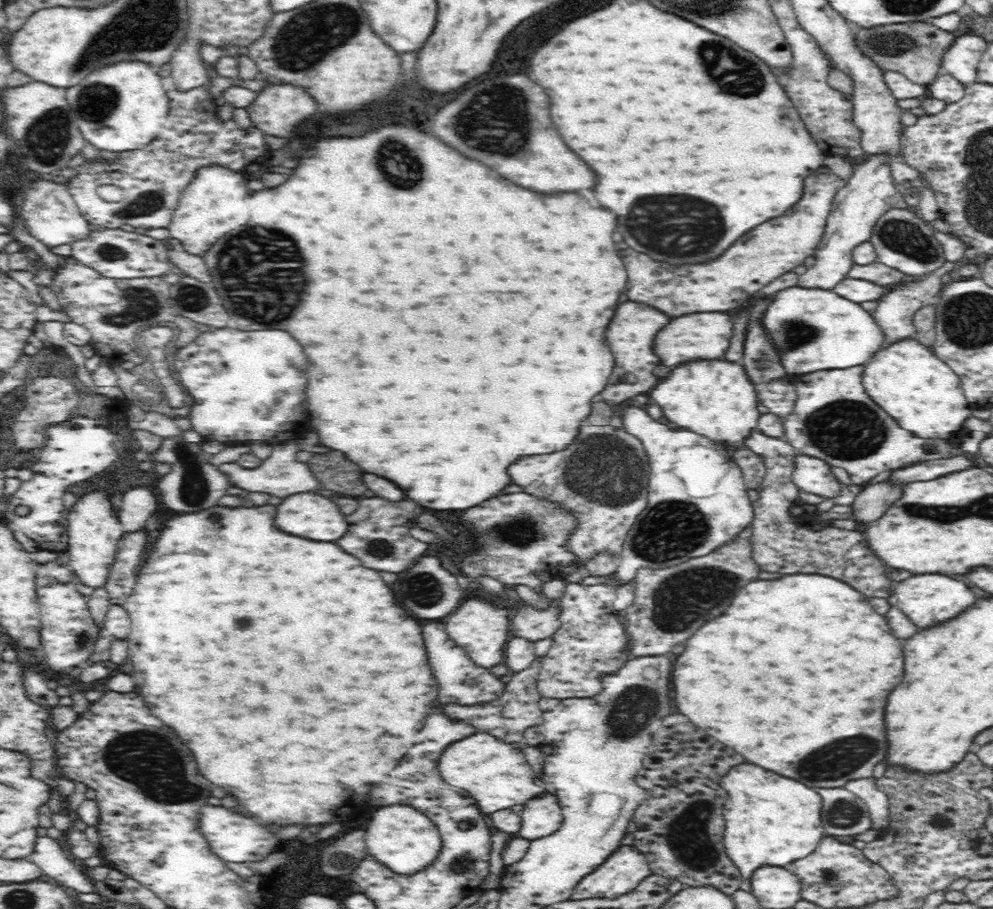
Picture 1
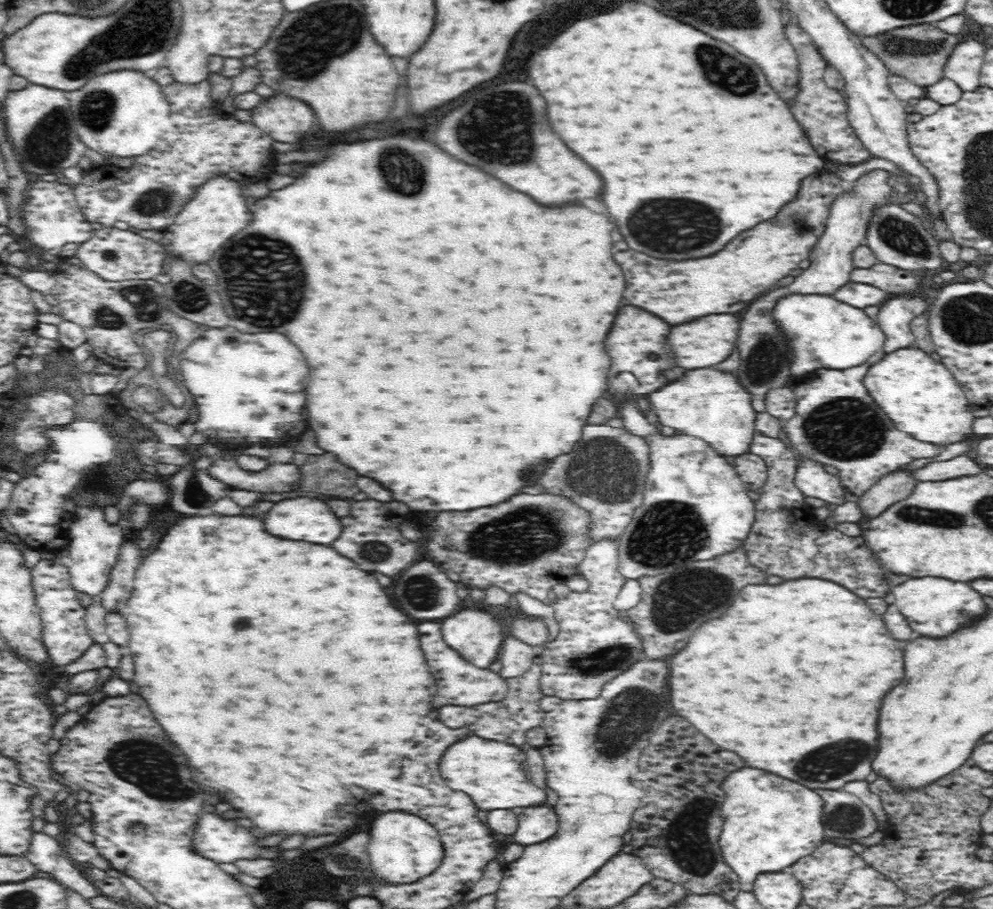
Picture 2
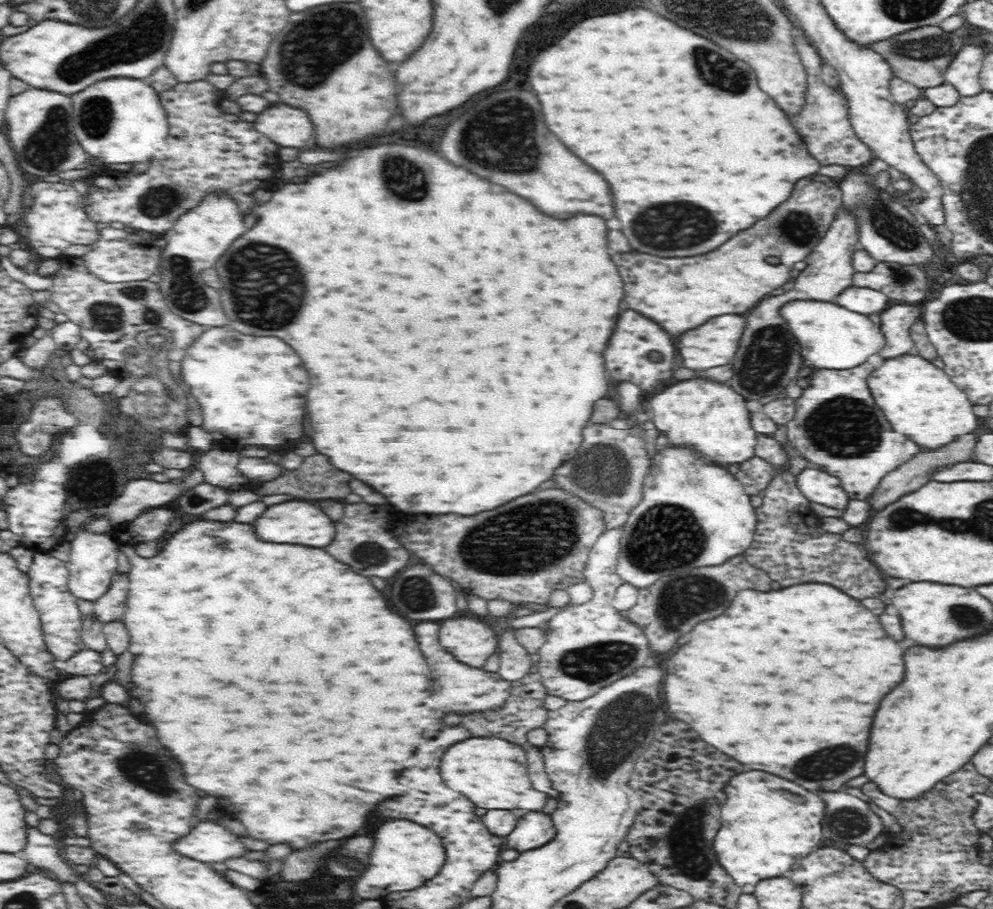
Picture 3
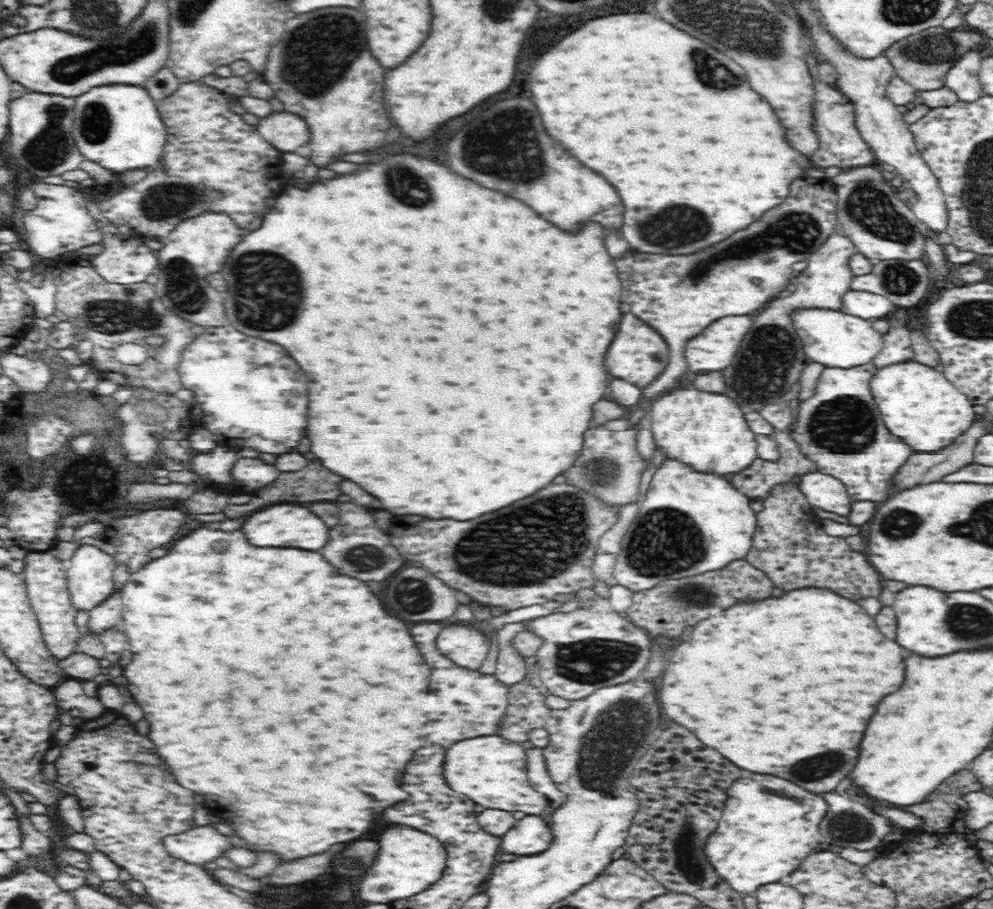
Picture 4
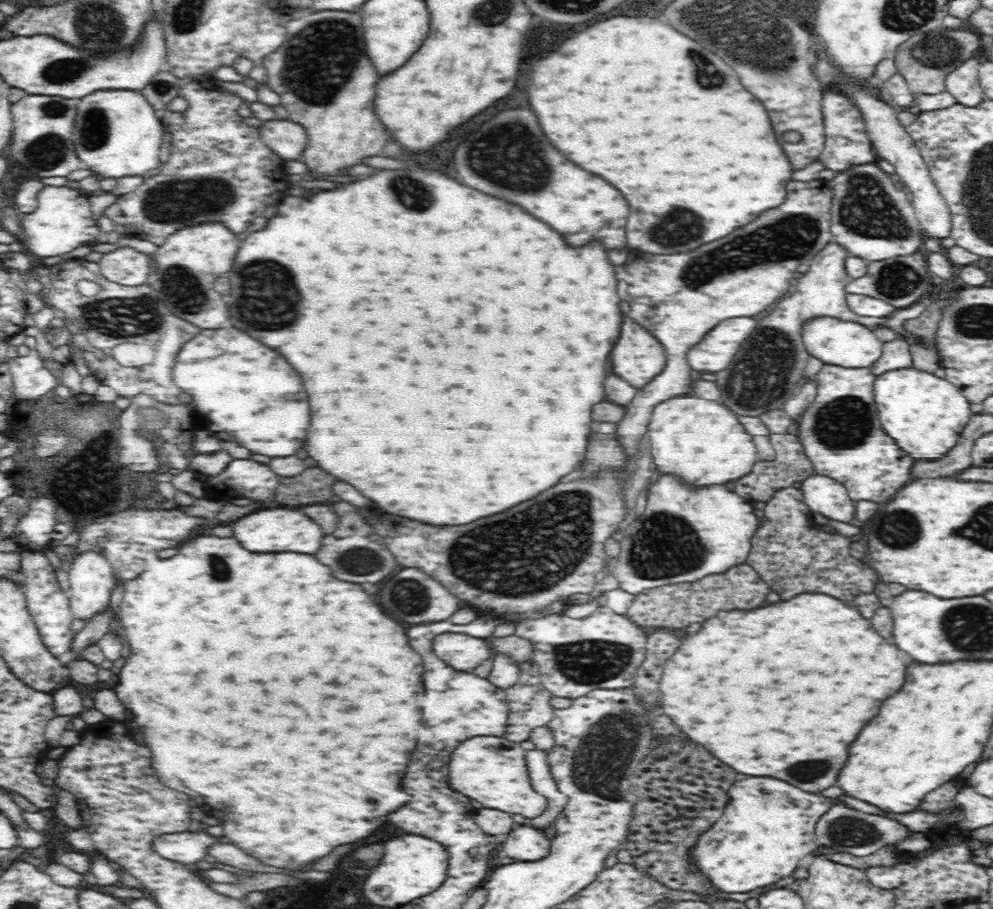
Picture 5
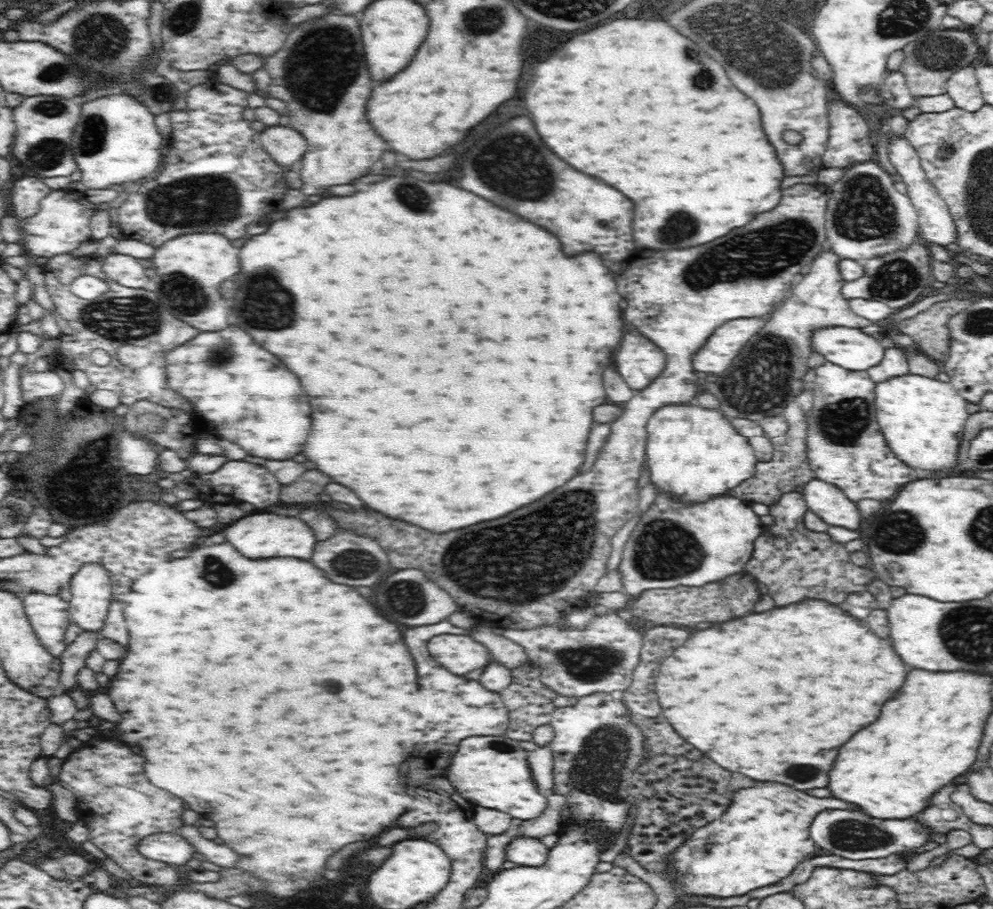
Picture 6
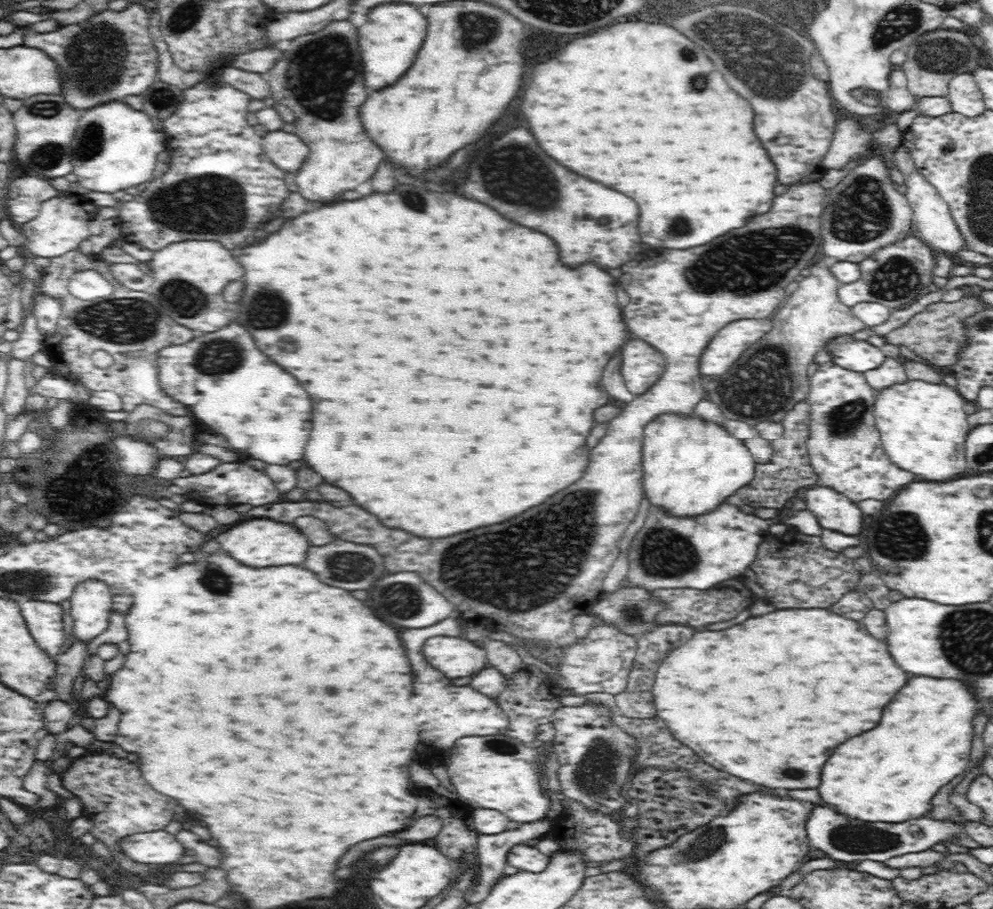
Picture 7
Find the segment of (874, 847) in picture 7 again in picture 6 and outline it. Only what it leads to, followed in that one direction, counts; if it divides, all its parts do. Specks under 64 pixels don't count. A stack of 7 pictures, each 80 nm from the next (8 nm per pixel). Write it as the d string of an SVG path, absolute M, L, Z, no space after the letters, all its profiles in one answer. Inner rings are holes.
M828 809L819 811L810 825L811 840L830 854L838 854L850 860L884 858L896 852L904 852L906 848L922 846L930 832L923 823L916 819L879 820L868 817L866 813L852 810Z

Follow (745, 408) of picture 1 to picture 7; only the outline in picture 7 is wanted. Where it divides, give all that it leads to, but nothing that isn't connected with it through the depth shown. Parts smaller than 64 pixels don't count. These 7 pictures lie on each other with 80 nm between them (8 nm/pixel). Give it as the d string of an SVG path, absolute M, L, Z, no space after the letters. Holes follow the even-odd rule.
M662 414L645 427L643 437L642 466L646 496L654 506L661 506L674 516L706 514L754 478L757 462L745 441L734 438L722 424L704 420L699 414Z

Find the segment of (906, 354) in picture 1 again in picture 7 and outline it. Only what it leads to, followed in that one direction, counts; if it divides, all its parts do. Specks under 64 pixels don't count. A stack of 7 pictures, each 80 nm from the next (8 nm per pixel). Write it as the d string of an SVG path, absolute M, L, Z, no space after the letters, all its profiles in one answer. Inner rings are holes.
M908 380L906 383L878 391L873 406L875 428L879 430L881 445L889 460L924 481L950 481L958 474L964 474L967 469L964 442L969 430L967 414L964 413L966 403L956 388L924 380Z

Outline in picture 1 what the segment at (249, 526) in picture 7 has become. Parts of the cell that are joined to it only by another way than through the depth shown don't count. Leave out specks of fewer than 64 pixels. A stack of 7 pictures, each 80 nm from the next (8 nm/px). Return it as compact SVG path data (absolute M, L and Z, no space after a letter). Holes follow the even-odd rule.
M308 491L306 494L296 494L284 498L284 502L278 506L276 514L276 524L284 532L304 536L310 540L322 540L322 542L334 542L346 534L347 520L340 507L335 503L334 498L326 497L314 491Z

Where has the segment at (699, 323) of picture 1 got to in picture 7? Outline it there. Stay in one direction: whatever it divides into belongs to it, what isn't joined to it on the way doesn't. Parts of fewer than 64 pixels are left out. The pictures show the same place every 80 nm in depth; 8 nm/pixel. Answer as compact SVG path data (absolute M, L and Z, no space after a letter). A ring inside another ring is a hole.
M744 318L730 322L712 337L706 345L701 358L698 358L698 368L702 374L720 376L732 368L732 364L742 356L746 348L762 338L773 328L770 318L766 320Z

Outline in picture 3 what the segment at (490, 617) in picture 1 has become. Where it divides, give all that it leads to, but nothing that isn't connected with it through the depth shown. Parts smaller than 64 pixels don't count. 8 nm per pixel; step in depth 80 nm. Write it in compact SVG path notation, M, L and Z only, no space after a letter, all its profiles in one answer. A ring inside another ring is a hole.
M464 614L460 618L444 620L440 626L440 644L450 654L454 654L456 660L460 660L470 667L482 668L492 654L497 654L498 641L498 635L494 632L492 625L488 624L484 617L474 614Z

